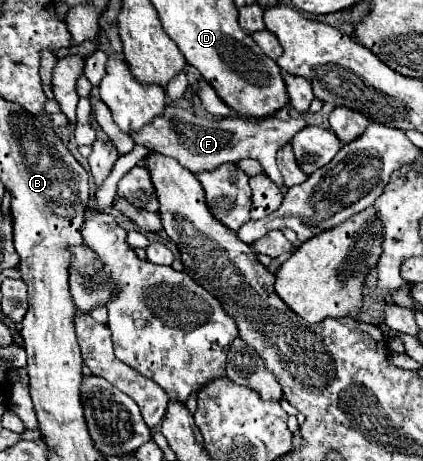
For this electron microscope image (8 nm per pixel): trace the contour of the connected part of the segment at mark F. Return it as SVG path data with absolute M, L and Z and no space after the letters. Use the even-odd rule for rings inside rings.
M167 104L167 112L163 114L163 118L153 120L141 132L135 132L133 140L155 150L155 152L175 158L181 166L185 166L193 174L211 172L225 162L237 162L243 158L257 158L261 162L265 174L283 190L285 186L281 182L281 174L275 164L275 152L283 144L291 142L291 138L299 130L303 130L305 126L307 124L301 116L293 116L289 120L281 120L281 118L273 118L273 116L263 118L263 120L255 120L255 118L207 120L207 118L195 116L193 112L189 112L177 104Z

